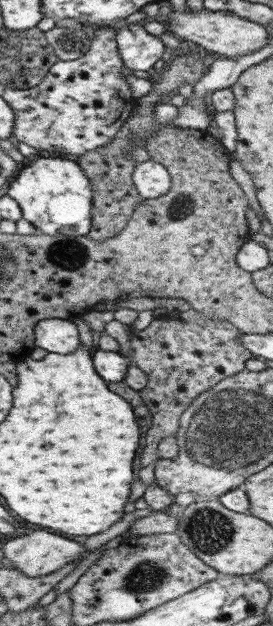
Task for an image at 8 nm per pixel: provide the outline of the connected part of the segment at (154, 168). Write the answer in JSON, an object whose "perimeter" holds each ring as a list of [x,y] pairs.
{"perimeter":[[[151,159],[136,163],[130,176],[136,192],[146,200],[163,195],[171,185],[165,167]]]}

